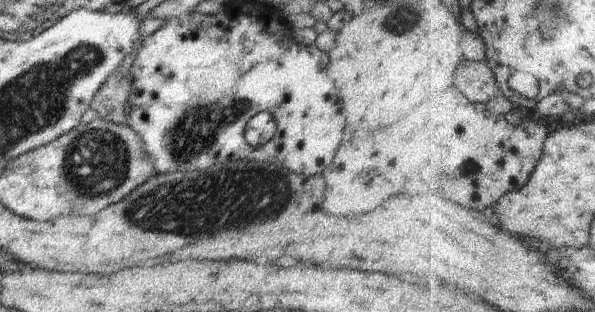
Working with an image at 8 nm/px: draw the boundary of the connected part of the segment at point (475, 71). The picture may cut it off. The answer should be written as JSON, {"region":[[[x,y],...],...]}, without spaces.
{"region":[[[466,61],[457,72],[458,86],[474,102],[490,102],[502,94],[494,69],[487,61]]]}

